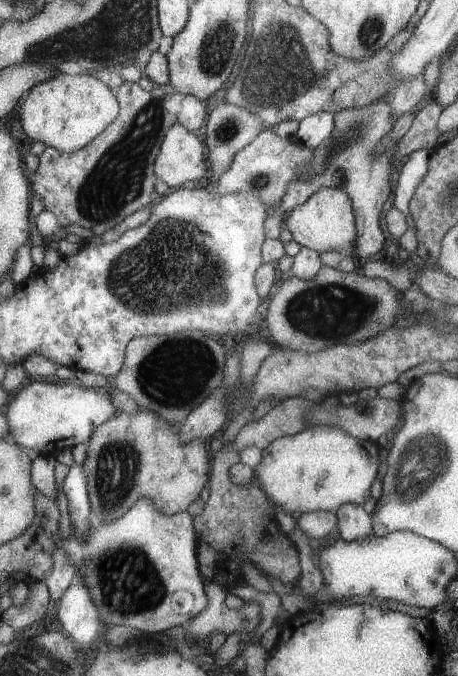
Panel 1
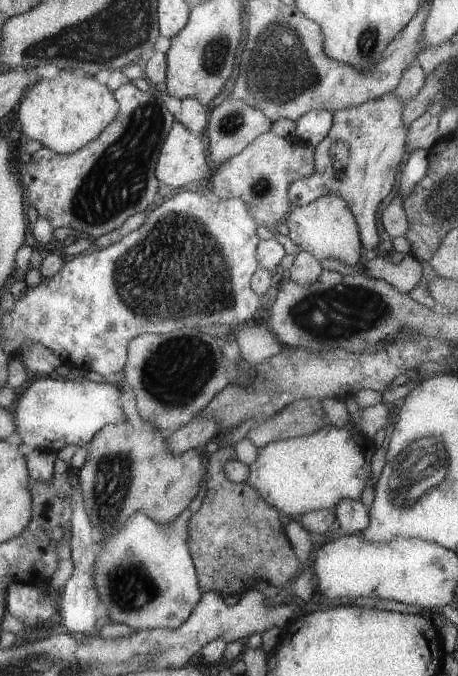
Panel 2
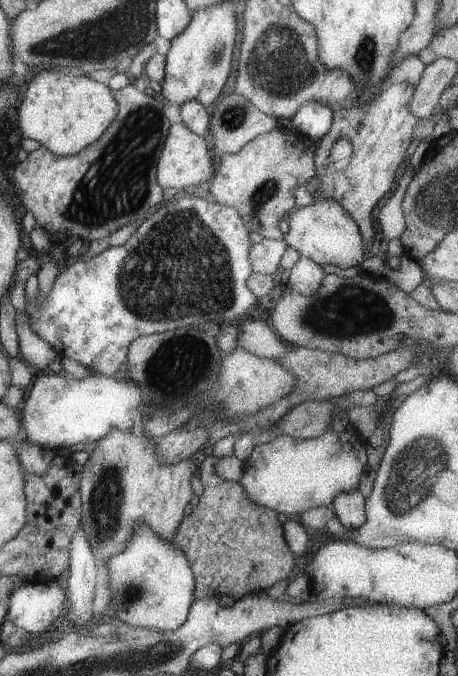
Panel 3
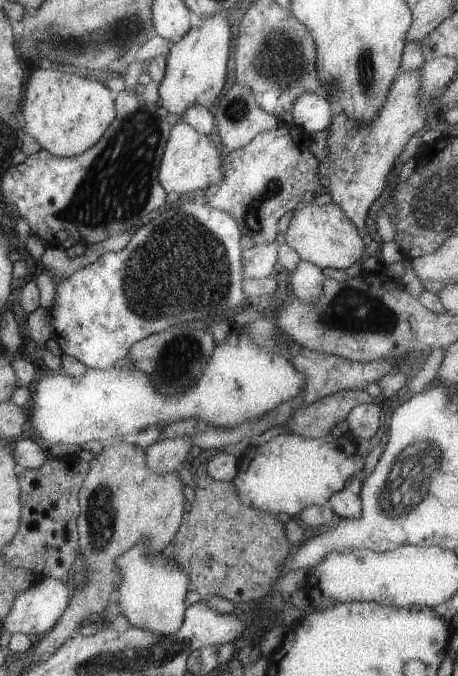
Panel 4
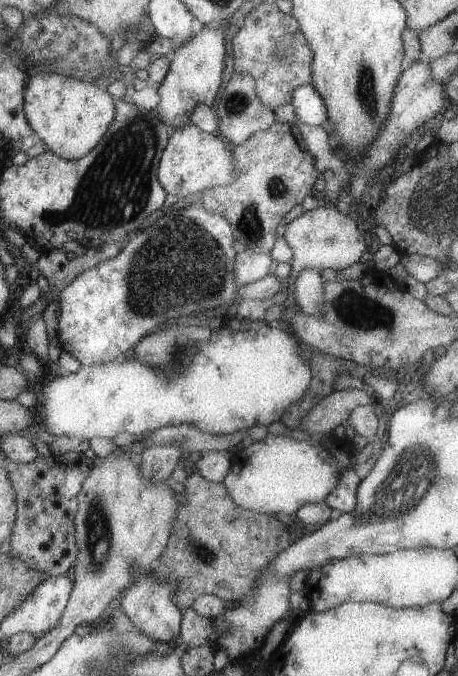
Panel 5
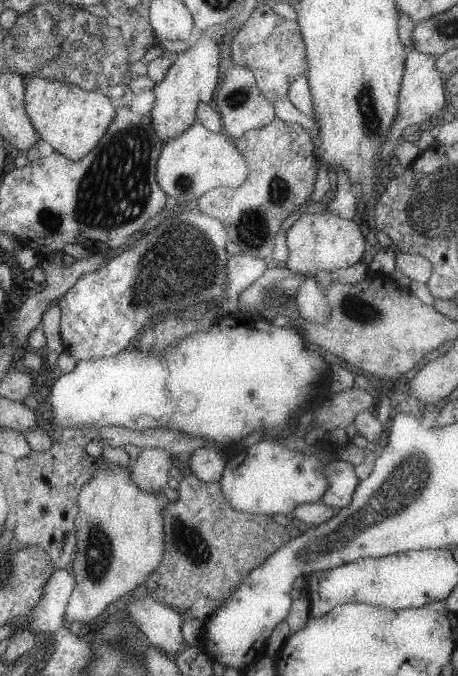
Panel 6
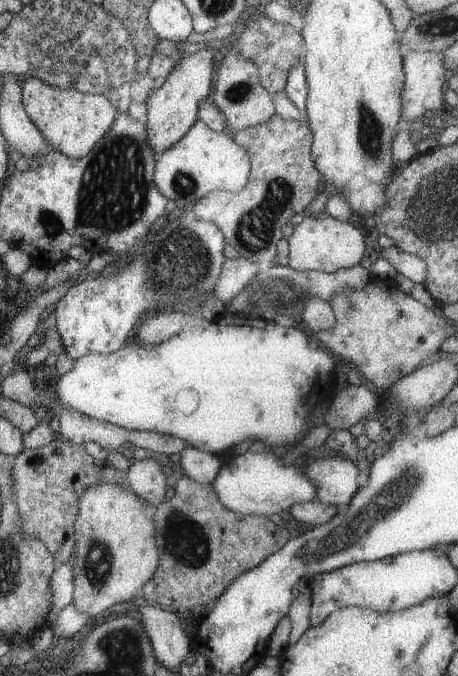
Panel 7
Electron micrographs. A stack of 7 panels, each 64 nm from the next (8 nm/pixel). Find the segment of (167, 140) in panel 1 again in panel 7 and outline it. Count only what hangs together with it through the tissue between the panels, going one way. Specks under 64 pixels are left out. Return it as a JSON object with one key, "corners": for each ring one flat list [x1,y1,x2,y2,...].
{"corners":[[196,120,173,145,156,156,153,182,155,188,181,208,189,208,195,201,213,191,238,193,247,182,250,162,246,150,239,146,226,130,209,130]]}

